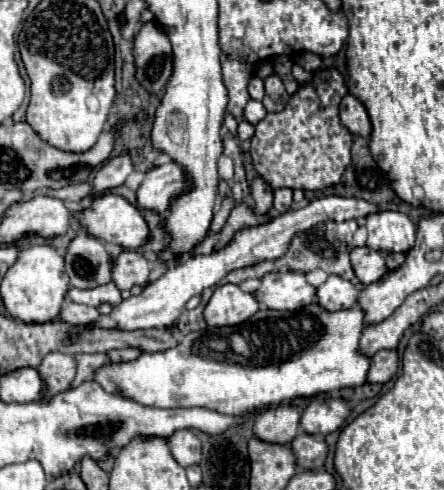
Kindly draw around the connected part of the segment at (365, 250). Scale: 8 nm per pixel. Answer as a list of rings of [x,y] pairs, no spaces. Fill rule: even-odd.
[[[354,247],[350,251],[350,263],[352,269],[362,285],[370,285],[386,275],[386,263],[382,253],[370,249],[370,247]]]

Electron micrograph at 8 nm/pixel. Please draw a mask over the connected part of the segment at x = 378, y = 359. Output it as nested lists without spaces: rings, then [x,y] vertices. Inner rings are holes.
[[[394,349],[378,351],[372,357],[372,367],[368,369],[368,383],[386,383],[398,369],[398,353]]]

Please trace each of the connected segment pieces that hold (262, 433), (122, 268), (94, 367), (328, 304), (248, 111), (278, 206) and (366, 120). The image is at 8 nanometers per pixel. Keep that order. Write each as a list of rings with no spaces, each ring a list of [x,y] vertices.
[[[282,403],[262,411],[256,417],[254,435],[258,439],[264,439],[266,443],[288,445],[296,437],[298,427],[300,427],[300,409],[288,403]]]
[[[122,251],[112,261],[112,281],[118,289],[132,289],[134,285],[146,285],[150,275],[150,263],[136,251]]]
[[[78,353],[74,359],[76,359],[76,377],[72,381],[72,387],[78,387],[84,381],[92,381],[94,373],[106,363],[106,355],[104,353],[96,353],[96,355]]]
[[[330,275],[328,281],[318,287],[316,295],[318,295],[320,307],[324,307],[326,311],[348,309],[358,303],[356,287],[338,275]]]
[[[250,99],[250,101],[248,101],[248,105],[244,107],[244,119],[246,119],[248,123],[256,125],[256,123],[258,123],[258,121],[262,121],[264,117],[266,117],[266,109],[264,109],[264,105],[262,105],[260,101]]]
[[[276,189],[274,191],[274,211],[284,213],[292,205],[292,189]]]
[[[344,95],[340,103],[340,121],[354,135],[370,137],[370,117],[364,105],[354,95]]]

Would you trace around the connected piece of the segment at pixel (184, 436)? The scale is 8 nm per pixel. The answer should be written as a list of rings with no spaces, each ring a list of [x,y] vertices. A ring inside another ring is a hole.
[[[180,429],[176,431],[170,439],[170,449],[172,449],[172,455],[174,459],[182,465],[182,467],[190,467],[190,465],[196,465],[200,463],[200,457],[202,457],[202,451],[200,451],[200,439],[190,431],[190,429]]]

